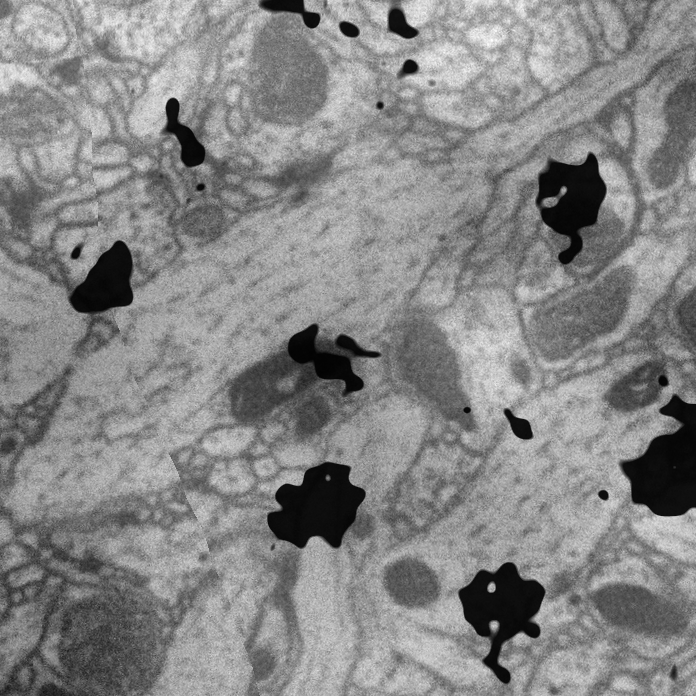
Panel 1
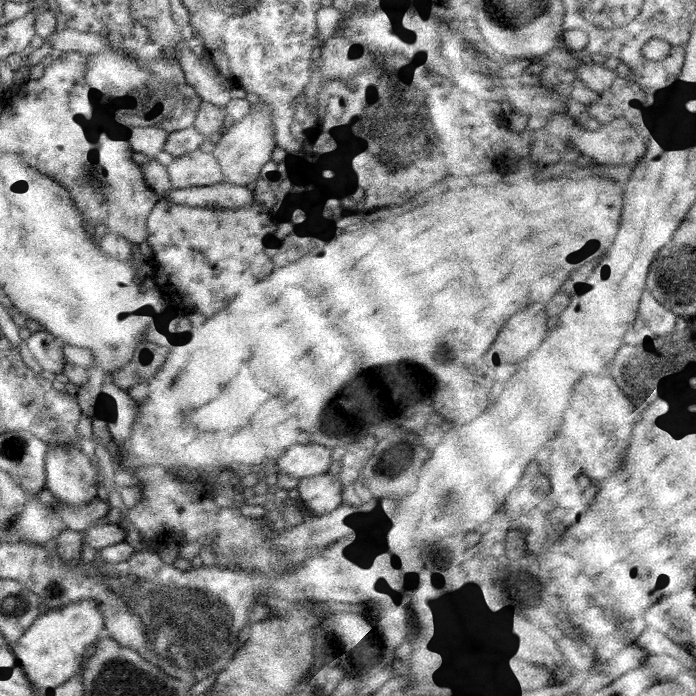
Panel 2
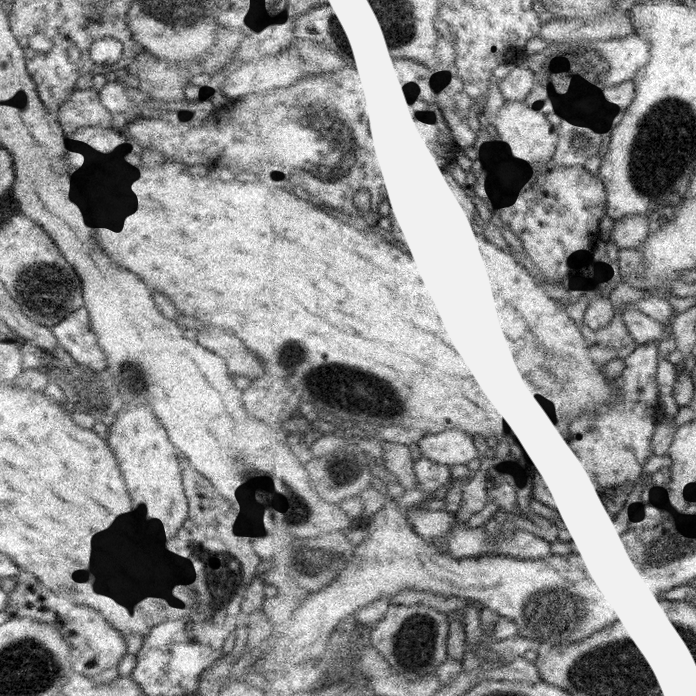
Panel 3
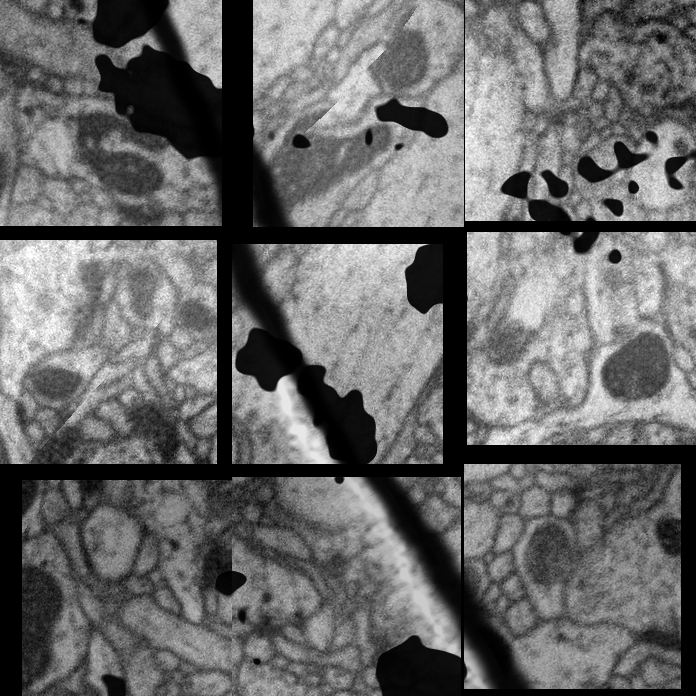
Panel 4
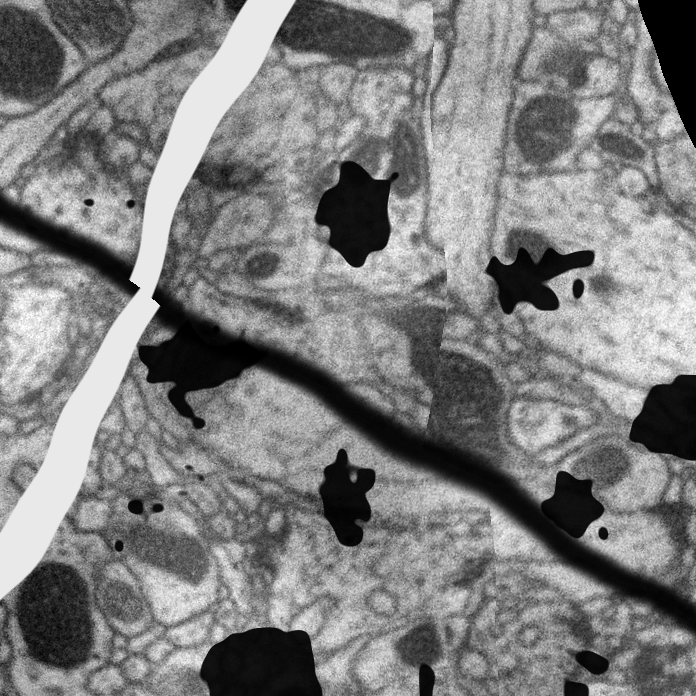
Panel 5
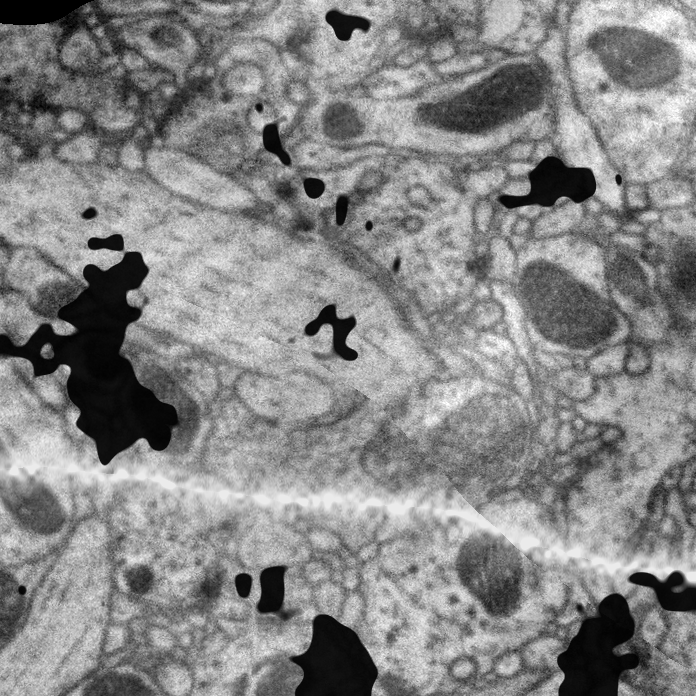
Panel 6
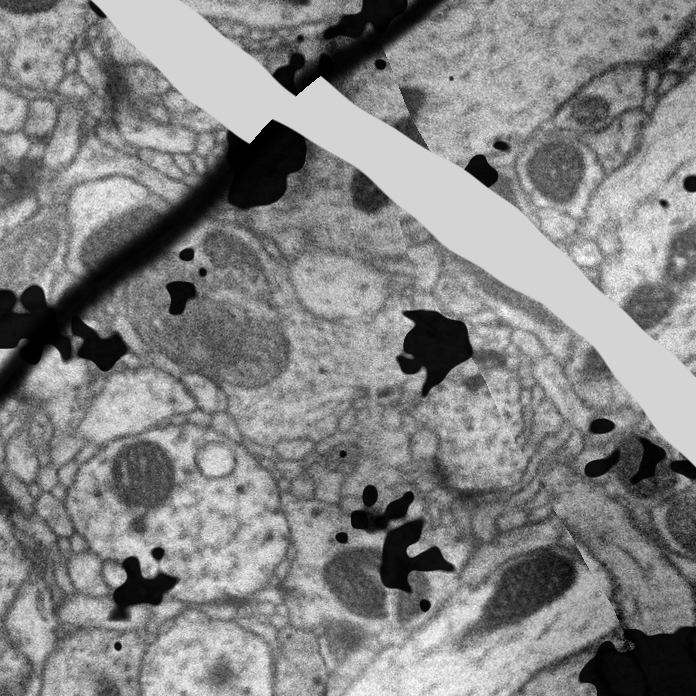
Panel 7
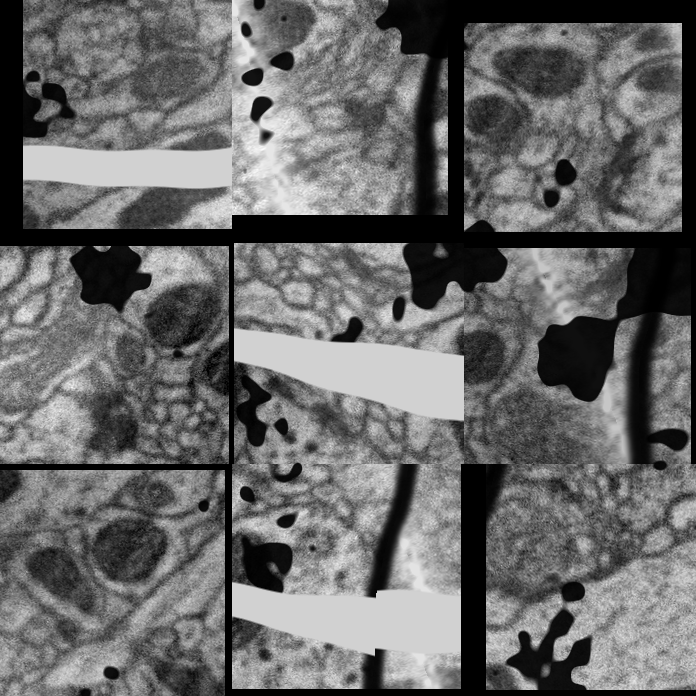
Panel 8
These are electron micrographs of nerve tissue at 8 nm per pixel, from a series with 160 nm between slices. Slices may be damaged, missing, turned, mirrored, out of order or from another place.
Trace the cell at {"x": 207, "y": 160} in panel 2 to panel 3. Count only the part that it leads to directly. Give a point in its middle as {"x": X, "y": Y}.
{"x": 577, "y": 142}

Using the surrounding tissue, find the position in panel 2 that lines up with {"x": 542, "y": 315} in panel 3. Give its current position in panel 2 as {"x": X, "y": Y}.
{"x": 223, "y": 344}

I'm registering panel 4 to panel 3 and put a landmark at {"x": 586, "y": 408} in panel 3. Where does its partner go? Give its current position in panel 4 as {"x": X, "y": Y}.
{"x": 261, "y": 553}

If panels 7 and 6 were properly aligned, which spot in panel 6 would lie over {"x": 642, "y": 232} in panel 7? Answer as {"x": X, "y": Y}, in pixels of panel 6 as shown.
{"x": 19, "y": 409}

